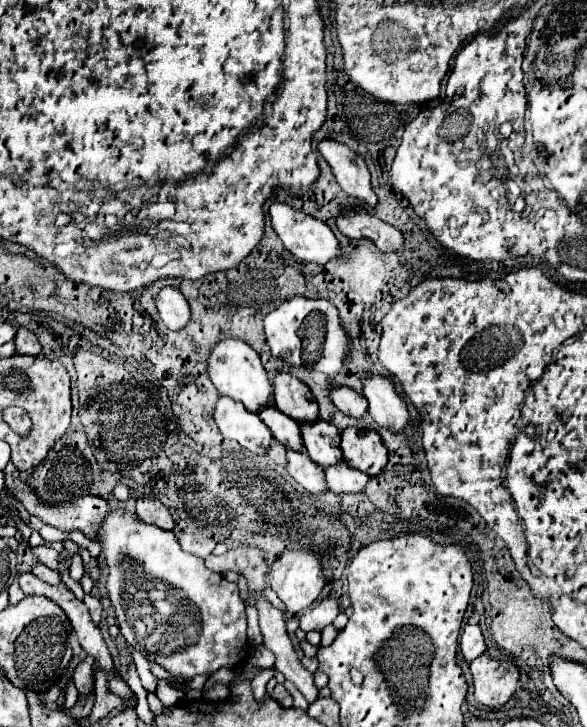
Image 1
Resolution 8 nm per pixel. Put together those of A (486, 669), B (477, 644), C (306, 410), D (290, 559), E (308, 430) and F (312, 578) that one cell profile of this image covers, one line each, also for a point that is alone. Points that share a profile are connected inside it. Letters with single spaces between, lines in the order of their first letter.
A
B
C
D F
E

